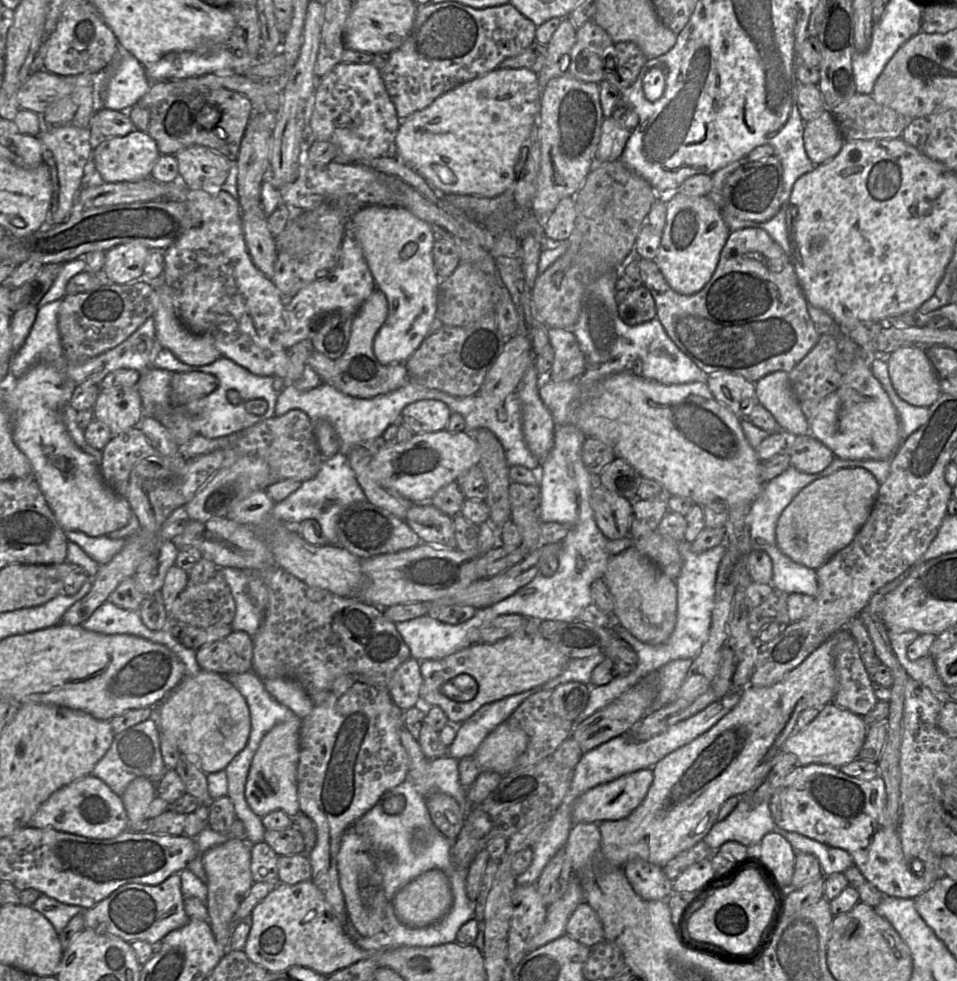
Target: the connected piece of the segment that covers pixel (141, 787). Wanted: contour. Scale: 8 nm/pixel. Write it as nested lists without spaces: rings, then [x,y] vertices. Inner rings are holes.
[[[137,777],[127,785],[121,799],[127,813],[129,828],[140,822],[155,796],[156,784],[148,778]]]

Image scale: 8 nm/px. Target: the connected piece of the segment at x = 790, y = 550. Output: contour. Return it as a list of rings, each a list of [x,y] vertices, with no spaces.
[[[854,467],[818,479],[791,501],[776,524],[779,550],[795,563],[817,570],[845,548],[867,521],[880,484],[866,469]]]

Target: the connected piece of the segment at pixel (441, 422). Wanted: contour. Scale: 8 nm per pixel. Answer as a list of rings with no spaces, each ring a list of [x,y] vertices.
[[[425,399],[413,402],[401,412],[400,423],[405,424],[414,434],[437,432],[446,429],[452,412],[442,401],[435,399]]]

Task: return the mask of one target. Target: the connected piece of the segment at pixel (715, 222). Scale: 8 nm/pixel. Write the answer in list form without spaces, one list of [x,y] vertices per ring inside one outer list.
[[[672,192],[665,197],[666,224],[658,253],[653,261],[675,292],[693,295],[711,279],[731,232],[721,210],[708,196],[692,197]]]

